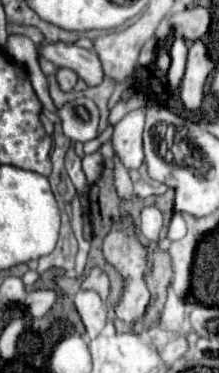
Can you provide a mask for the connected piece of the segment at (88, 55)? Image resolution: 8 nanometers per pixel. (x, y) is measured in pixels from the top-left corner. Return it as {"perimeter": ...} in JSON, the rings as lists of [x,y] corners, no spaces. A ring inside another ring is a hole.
{"perimeter":[[[42,44],[38,46],[38,54],[54,62],[58,68],[74,68],[74,72],[78,72],[78,76],[86,80],[88,86],[96,86],[104,78],[98,54],[92,50],[84,50],[76,44]]]}

